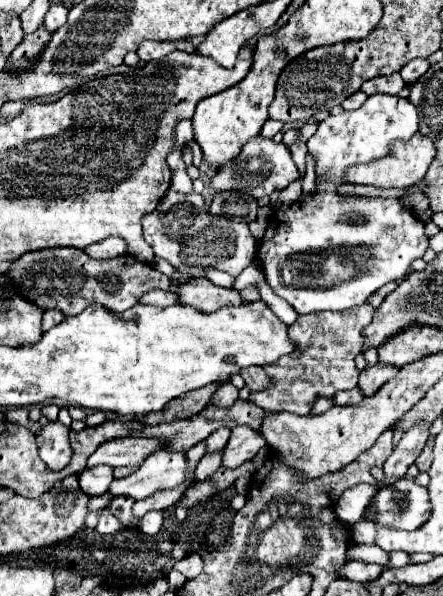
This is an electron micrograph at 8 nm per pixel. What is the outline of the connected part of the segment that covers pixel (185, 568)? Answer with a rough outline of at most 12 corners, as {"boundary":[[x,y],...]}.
{"boundary":[[199,552],[175,562],[189,580],[199,576],[203,570],[203,560]]}

